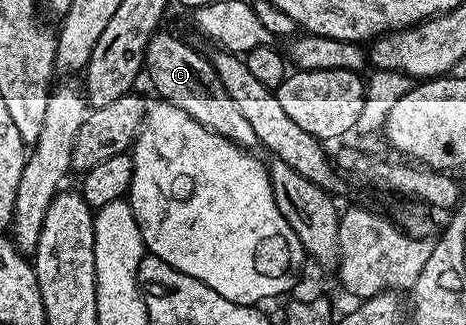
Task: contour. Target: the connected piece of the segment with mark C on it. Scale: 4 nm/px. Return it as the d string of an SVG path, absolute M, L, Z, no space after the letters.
M163 32L151 34L143 56L145 77L151 80L152 87L159 92L156 94L162 100L173 103L173 107L181 107L181 111L197 119L201 127L229 139L239 148L258 150L260 144L257 135L253 135L253 126L241 116L241 110L233 104L233 99L229 99L229 91L225 91L221 79L217 79L217 71L211 66L210 60L173 34Z

